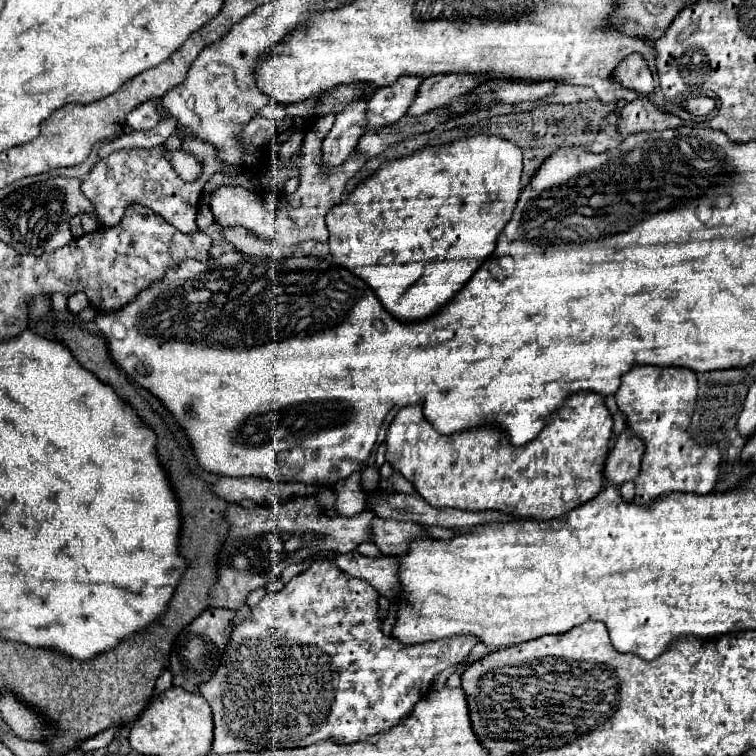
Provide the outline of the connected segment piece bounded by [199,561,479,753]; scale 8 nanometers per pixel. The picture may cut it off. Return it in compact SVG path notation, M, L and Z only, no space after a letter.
M329 561L313 563L281 591L267 593L251 609L251 615L233 627L219 667L209 681L199 685L201 695L213 709L215 739L211 751L295 749L325 739L353 743L389 731L389 727L407 717L415 703L429 693L435 675L461 663L479 643L469 635L461 635L405 647L397 639L391 639L391 635L381 633L377 599L379 593L367 581L341 573Z

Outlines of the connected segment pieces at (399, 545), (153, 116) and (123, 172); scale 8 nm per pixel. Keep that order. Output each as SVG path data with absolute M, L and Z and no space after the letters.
M375 517L369 531L373 543L383 555L405 555L405 547L413 537L423 537L427 531L411 521L393 521Z
M147 99L143 101L139 107L135 107L129 115L127 115L127 125L133 129L133 131L147 131L147 129L153 129L161 117L165 113L161 113L159 109L159 101L161 99Z
M183 131L183 147L187 151L193 151L195 155L199 155L201 161L205 161L205 171L203 171L201 179L197 179L197 183L181 183L181 179L177 179L177 173L173 171L173 167L169 167L169 161L165 161L163 147L121 149L121 151L111 153L109 157L101 159L91 169L89 179L85 179L81 183L81 191L95 205L103 225L115 227L121 221L125 209L133 203L139 203L139 205L145 205L145 207L153 209L155 213L163 215L165 221L171 223L173 227L177 227L181 233L195 233L197 231L195 215L197 215L197 205L199 205L203 185L215 173L223 171L227 165L219 159L215 147L211 147L207 141L201 141L197 137L193 139L189 131Z

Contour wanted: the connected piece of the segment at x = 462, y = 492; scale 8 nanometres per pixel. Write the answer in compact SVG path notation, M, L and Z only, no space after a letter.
M578 392L571 395L563 407L553 413L543 431L527 445L513 447L505 433L497 427L477 427L453 435L439 435L431 423L423 417L417 405L403 407L387 431L385 459L393 471L401 473L413 483L415 491L433 507L453 507L461 511L501 511L513 517L529 517L539 521L551 521L567 511L593 499L603 485L603 465L609 451L613 419L605 409L603 397L593 393Z

